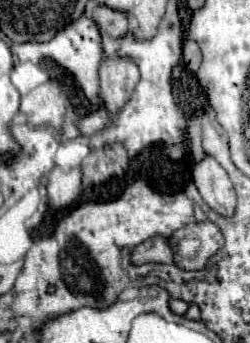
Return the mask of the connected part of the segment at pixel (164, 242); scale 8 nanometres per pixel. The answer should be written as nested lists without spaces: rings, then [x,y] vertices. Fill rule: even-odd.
[[[153,236],[149,240],[145,240],[143,244],[139,244],[133,250],[131,256],[133,264],[141,264],[141,262],[161,262],[161,264],[173,264],[173,248],[169,244],[169,238],[165,236]]]

